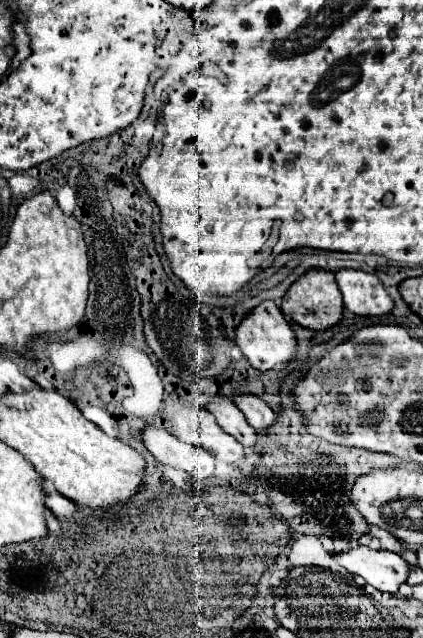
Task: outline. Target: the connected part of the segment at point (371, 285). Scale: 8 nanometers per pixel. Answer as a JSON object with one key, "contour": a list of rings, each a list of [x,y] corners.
{"contour":[[[341,269],[335,273],[335,277],[339,291],[343,293],[345,309],[349,309],[351,313],[387,315],[393,311],[395,303],[377,275],[357,269]]]}

